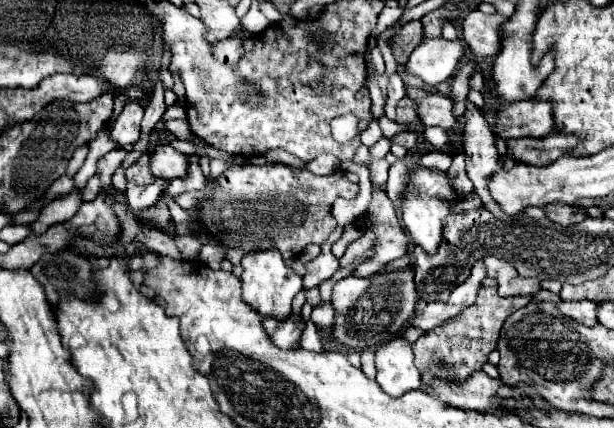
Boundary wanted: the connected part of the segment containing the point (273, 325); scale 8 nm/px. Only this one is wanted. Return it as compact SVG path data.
M291 314L287 318L275 318L275 316L267 316L263 320L265 330L269 332L271 340L275 340L275 344L279 344L279 348L291 348L293 344L297 344L305 332L305 320L301 318L301 314Z

